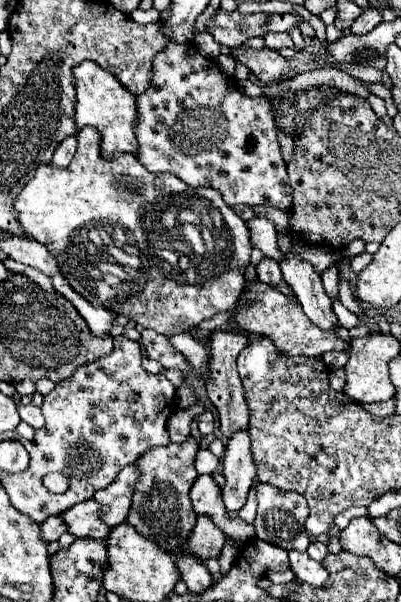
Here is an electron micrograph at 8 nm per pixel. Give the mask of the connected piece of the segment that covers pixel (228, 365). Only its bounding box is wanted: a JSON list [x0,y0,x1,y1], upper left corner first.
[207,328,249,438]

